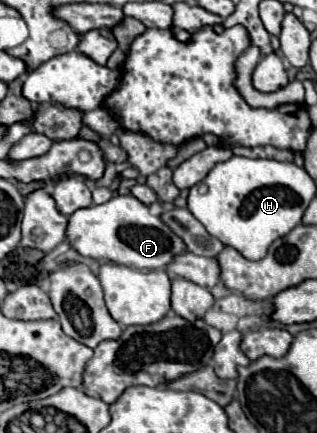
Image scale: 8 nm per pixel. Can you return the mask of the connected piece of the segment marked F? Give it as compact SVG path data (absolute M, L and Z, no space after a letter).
M115 195L107 203L83 207L71 213L67 241L83 257L113 261L135 269L163 269L175 255L185 251L185 243L133 195Z

